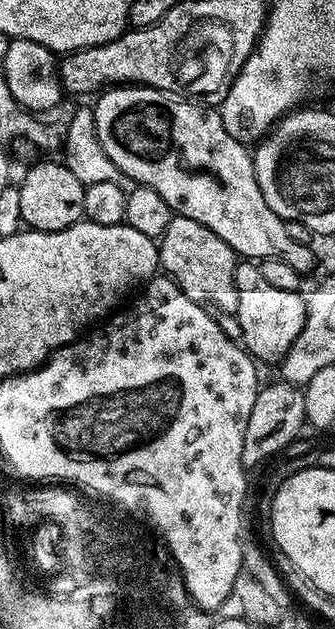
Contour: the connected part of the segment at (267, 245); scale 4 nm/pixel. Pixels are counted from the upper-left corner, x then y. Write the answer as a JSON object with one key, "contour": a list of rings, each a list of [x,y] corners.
{"contour":[[[109,86],[96,100],[97,104],[92,105],[92,110],[98,140],[125,180],[127,178],[133,180],[129,182],[134,185],[155,190],[155,194],[160,194],[163,202],[171,206],[174,214],[203,222],[211,231],[219,234],[219,238],[223,238],[223,242],[227,242],[227,246],[231,246],[238,257],[246,261],[287,262],[291,270],[302,274],[308,274],[316,266],[317,256],[312,252],[314,249],[310,245],[295,242],[295,238],[287,234],[285,221],[275,214],[275,210],[271,210],[271,206],[267,206],[263,190],[259,190],[259,182],[255,178],[250,149],[227,134],[220,111],[185,98],[170,96],[168,92],[140,86]]]}

